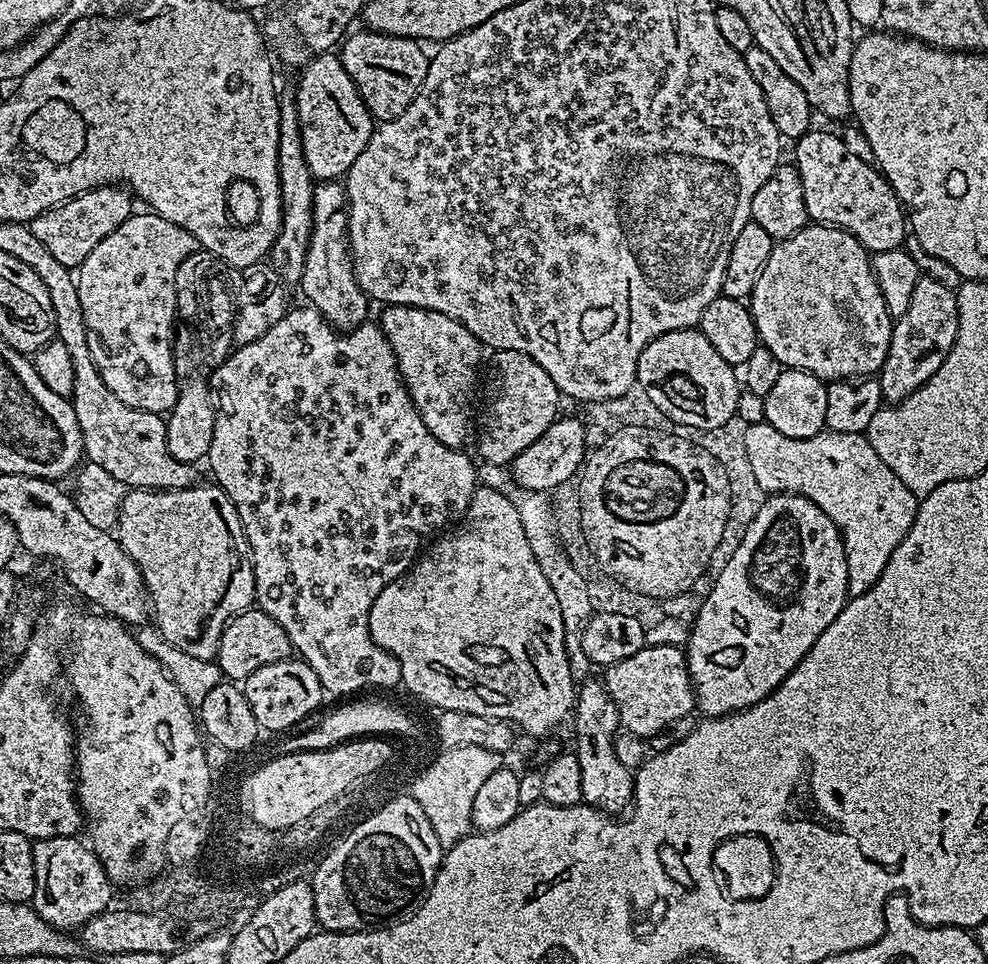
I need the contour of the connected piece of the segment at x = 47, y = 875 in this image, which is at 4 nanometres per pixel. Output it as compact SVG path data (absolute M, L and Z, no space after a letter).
M76 836L46 838L33 843L36 885L30 901L36 913L52 928L83 929L89 920L109 911L114 885L100 859L83 839Z

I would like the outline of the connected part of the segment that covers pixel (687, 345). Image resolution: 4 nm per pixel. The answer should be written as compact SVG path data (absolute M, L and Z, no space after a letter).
M683 328L674 330L670 334L662 334L654 338L642 350L638 358L638 370L636 371L636 384L650 394L654 405L658 406L662 413L669 416L673 425L678 426L682 420L725 420L737 415L739 398L742 393L742 384L738 379L738 372L710 346L710 342L696 328Z

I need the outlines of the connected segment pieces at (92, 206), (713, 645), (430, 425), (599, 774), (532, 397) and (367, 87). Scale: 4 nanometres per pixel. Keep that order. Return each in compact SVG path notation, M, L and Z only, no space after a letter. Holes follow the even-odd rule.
M123 187L95 188L72 200L65 200L55 208L39 212L31 220L30 227L34 238L38 238L38 242L42 242L42 246L50 250L50 255L57 262L76 270L82 262L86 262L86 258L90 258L90 250L94 250L94 246L98 246L98 242L102 242L106 234L118 230L118 226L122 226L122 222L133 215L132 204L134 205L133 197Z
M772 494L764 501L764 504L758 510L758 514L754 514L754 518L748 523L748 528L744 532L738 550L734 550L731 558L717 571L720 573L717 574L716 581L713 582L708 596L706 592L703 597L698 618L690 626L689 632L692 633L688 636L688 644L686 643L688 673L692 679L693 692L697 692L699 688L708 688L708 708L703 713L705 717L729 716L731 712L741 712L743 708L749 708L758 702L762 702L762 698L771 694L796 669L798 662L802 662L802 658L808 653L810 646L814 646L814 642L818 642L822 630L826 630L826 626L830 626L830 622L834 622L834 618L838 618L838 614L850 599L846 550L840 537L840 531L836 529L834 522L830 522L830 518L818 506L814 506L814 502L810 502L805 496L801 500L792 500L792 600L788 600L788 584L776 584L776 572L780 572L780 560L784 560L784 556L788 556L788 500L780 500L776 494ZM788 608L792 608L792 624L760 624L760 620L776 620L776 616L780 616L780 612L788 612ZM712 620L736 620L736 624L712 624Z
M393 304L378 317L380 329L390 342L396 359L396 369L403 380L426 430L447 448L465 447L472 432L472 395L476 392L476 375L481 375L482 345L462 322L414 306Z
M589 678L579 685L574 712L577 719L574 753L582 770L582 801L598 812L623 813L634 800L634 772L618 762L614 737L620 728L620 719L610 694L604 688L603 679Z
M497 349L491 356L490 364L486 366L486 408L484 410L484 426L478 442L478 450L487 464L500 467L511 465L514 458L527 446L533 445L550 427L557 416L558 404L562 397L550 374L529 355L521 354L518 350L502 351Z
M353 31L339 45L340 61L346 74L350 74L350 82L354 82L373 121L393 120L402 114L402 110L406 110L406 106L410 106L410 102L414 102L418 90L422 90L422 82L426 82L429 53L424 53L425 45L419 40L363 31Z

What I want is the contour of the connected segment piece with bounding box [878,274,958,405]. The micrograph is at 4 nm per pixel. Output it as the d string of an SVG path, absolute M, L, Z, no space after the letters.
M928 274L921 275L918 286L914 286L914 298L906 314L895 317L890 338L890 350L886 362L880 368L878 379L885 401L889 405L900 404L914 394L946 362L946 354L958 338L958 302L955 291Z

